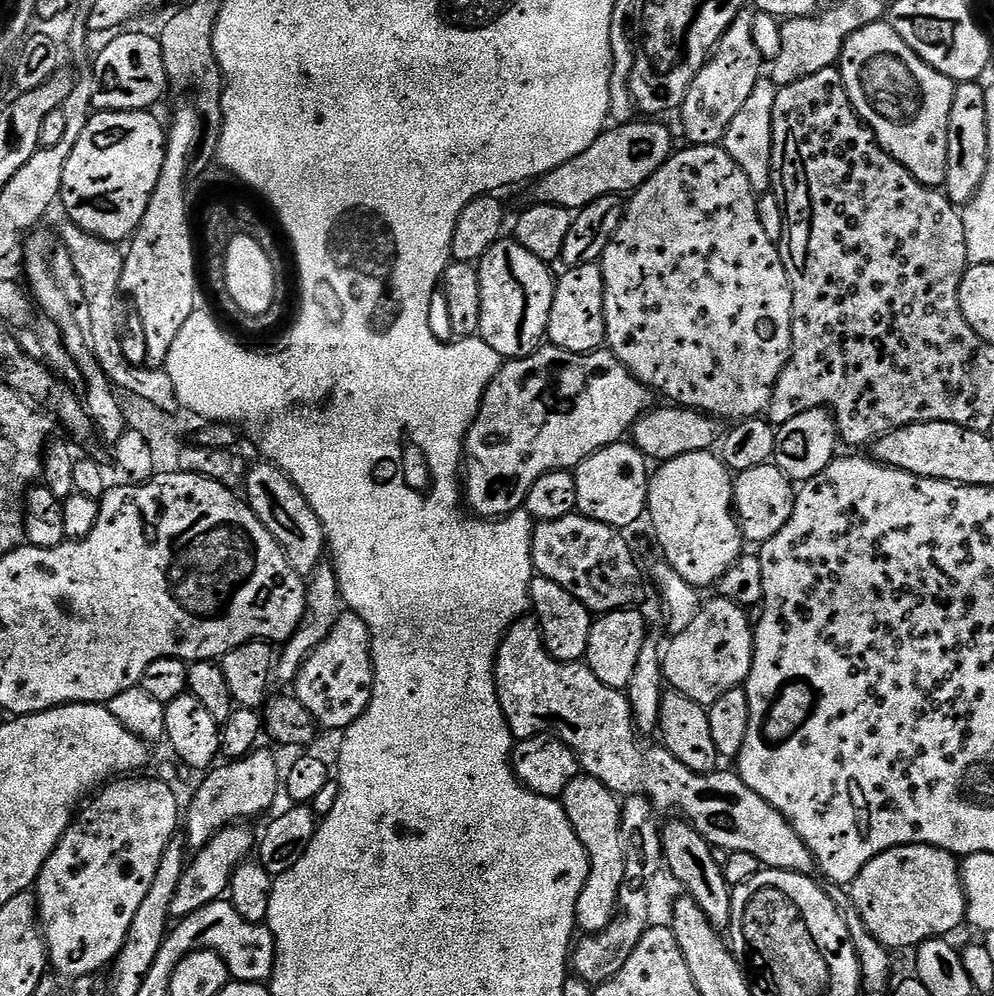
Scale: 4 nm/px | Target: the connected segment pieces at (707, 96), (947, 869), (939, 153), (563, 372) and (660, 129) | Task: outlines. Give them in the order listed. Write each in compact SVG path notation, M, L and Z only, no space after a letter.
M741 14L722 34L716 43L716 50L704 63L704 69L690 82L690 90L684 99L684 105L678 109L678 117L684 123L684 132L688 135L687 143L720 144L723 141L730 122L734 122L734 114L742 110L746 98L750 98L754 86L762 78L760 72L762 57L758 54L758 46L754 42L754 26L752 16Z
M903 844L901 848L891 848L889 852L883 852L881 856L875 856L867 866L865 866L858 874L858 878L852 881L850 885L850 904L854 911L862 918L862 922L866 926L866 930L874 937L878 943L883 944L889 950L895 948L915 949L924 943L925 940L935 940L937 938L947 937L947 932L952 932L961 923L965 923L968 915L968 903L966 902L966 894L964 893L964 884L960 881L961 861L952 853L935 848L933 844Z
M887 22L862 26L862 30L850 34L850 38L844 43L844 49L840 51L838 67L850 102L856 107L856 113L865 125L872 129L878 143L899 164L906 166L906 170L910 170L910 174L914 174L918 182L928 188L943 189L946 182L950 104L954 102L956 84L931 68L914 50L910 50L910 46L906 46L906 42L898 38L898 34Z
M541 346L528 357L509 359L507 363L501 367L500 373L490 382L490 386L486 390L486 394L480 403L476 420L470 426L468 437L464 440L467 507L469 504L469 506L476 511L473 513L480 518L503 518L512 512L521 511L530 486L534 486L534 482L538 482L538 478L542 478L542 474L550 474L551 472L559 472L561 470L574 470L586 457L593 456L599 448L621 443L621 441L631 433L633 424L635 424L645 412L649 411L650 405L653 403L653 401L651 402L652 399L654 399L654 396L649 388L647 388L637 376L634 376L632 371L630 371L611 350L571 352L570 350L562 350L561 348Z
M640 118L637 124L620 124L601 132L589 148L582 150L570 162L562 162L554 170L535 181L535 203L553 204L569 210L585 208L603 196L631 194L641 188L649 178L674 154L672 132L655 119Z

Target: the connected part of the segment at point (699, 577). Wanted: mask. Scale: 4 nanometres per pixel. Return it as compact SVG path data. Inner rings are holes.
M715 451L682 454L682 458L665 460L660 468L651 473L648 482L647 515L652 515L652 524L656 527L656 540L664 551L663 559L671 565L697 590L711 589L720 581L722 574L734 566L734 562L746 548L746 541L734 511L732 498L733 473Z

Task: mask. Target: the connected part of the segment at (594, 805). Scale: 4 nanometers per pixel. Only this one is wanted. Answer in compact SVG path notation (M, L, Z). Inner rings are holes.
M581 774L566 786L562 803L578 842L588 855L588 877L582 894L578 894L576 907L576 927L581 933L604 932L606 926L618 915L620 891L624 881L624 843L622 842L621 801L617 793L612 792L598 778Z

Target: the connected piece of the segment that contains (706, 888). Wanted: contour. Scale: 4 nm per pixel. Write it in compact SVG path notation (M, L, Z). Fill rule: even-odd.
M683 818L672 819L676 820L670 821L668 825L665 823L660 834L660 841L664 847L663 863L667 871L668 868L672 871L673 878L684 887L686 895L694 898L698 906L702 906L702 914L710 918L712 925L717 930L727 929L732 923L732 889L724 877L721 861L708 839L698 834L693 824L689 824Z

